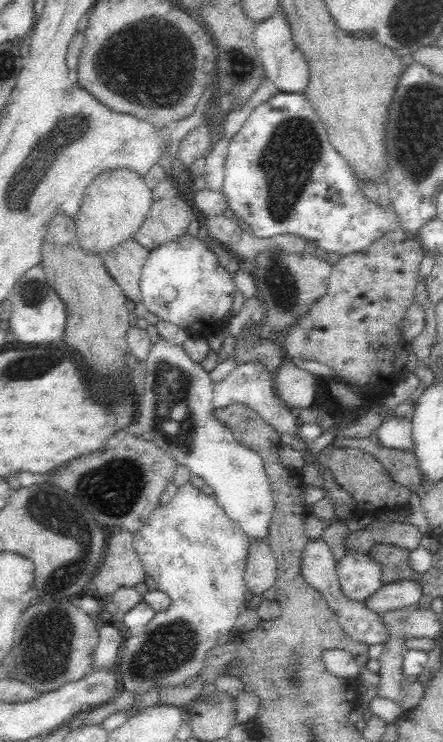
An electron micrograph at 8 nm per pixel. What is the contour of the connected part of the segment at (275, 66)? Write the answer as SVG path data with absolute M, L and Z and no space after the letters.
M279 6L272 16L255 23L253 41L263 66L264 76L276 85L279 92L303 92L306 83L309 81L308 67L301 50L294 41L290 19L284 15L282 7Z

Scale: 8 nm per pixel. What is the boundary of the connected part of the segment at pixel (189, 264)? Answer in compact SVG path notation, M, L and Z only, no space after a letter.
M183 237L180 241L170 242L149 252L148 260L142 268L139 282L141 303L150 314L158 316L159 320L169 322L178 328L183 328L189 335L204 335L225 329L232 316L232 302L237 288L230 273L218 263L207 244L198 237Z

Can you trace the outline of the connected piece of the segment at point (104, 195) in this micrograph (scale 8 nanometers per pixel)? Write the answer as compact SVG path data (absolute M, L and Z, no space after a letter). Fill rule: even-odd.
M123 169L120 172L102 174L88 190L86 200L82 202L82 212L76 216L76 234L80 249L86 255L104 256L128 240L135 239L142 222L146 220L153 204L151 189L144 179L134 171Z

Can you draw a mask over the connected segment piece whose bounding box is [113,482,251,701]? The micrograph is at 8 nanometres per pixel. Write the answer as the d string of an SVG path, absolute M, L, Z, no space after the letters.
M189 482L177 488L174 498L166 506L154 509L146 524L133 535L134 548L142 559L146 574L152 576L158 582L158 589L170 597L170 608L156 612L144 627L133 629L126 635L113 666L120 691L131 692L138 701L146 692L176 688L188 678L198 676L206 667L209 653L233 631L237 616L246 609L248 589L243 572L251 537L218 506L215 496L206 495Z

